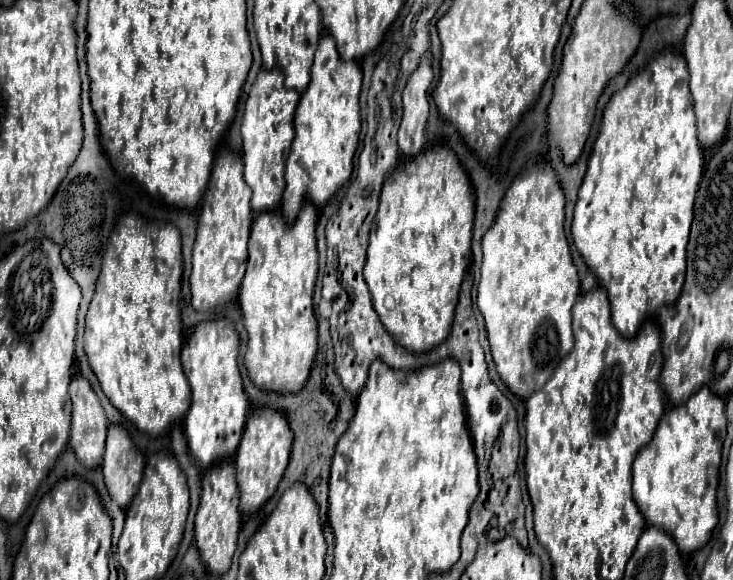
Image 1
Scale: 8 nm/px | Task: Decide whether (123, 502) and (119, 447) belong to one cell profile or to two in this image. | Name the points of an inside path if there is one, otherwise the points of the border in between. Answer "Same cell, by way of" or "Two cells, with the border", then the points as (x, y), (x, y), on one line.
Same cell, by way of (117, 475)

